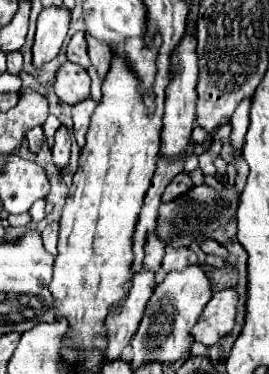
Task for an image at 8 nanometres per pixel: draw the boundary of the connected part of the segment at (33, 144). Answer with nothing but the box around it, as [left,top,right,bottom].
[25,126,44,152]

